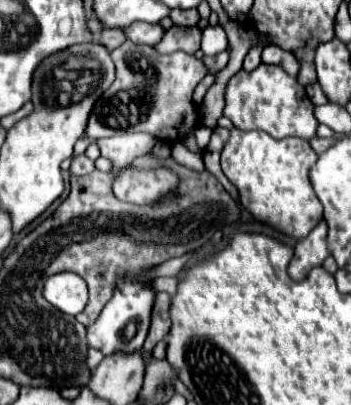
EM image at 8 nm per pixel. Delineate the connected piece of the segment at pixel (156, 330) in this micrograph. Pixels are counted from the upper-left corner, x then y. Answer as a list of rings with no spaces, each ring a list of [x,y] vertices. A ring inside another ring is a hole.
[[[157,293],[155,295],[155,303],[153,303],[153,311],[151,311],[151,327],[149,327],[149,335],[145,339],[143,349],[147,349],[151,353],[151,349],[169,333],[171,321],[167,319],[167,309],[169,309],[169,293]]]

